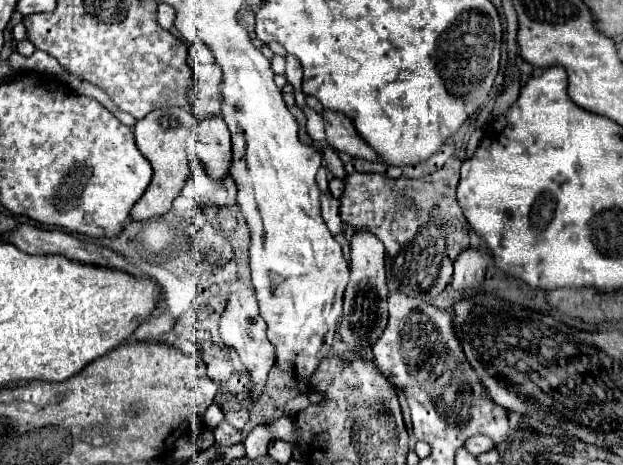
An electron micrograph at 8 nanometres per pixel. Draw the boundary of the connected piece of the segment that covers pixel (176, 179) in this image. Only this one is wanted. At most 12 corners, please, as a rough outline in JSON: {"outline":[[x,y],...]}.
{"outline":[[158,108],[136,122],[138,150],[154,168],[132,220],[172,208],[188,176],[196,118]]}

